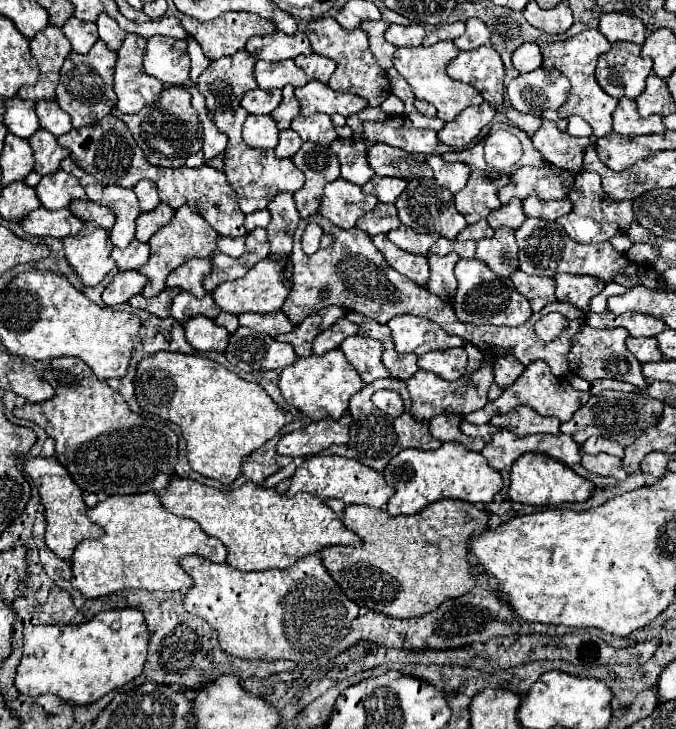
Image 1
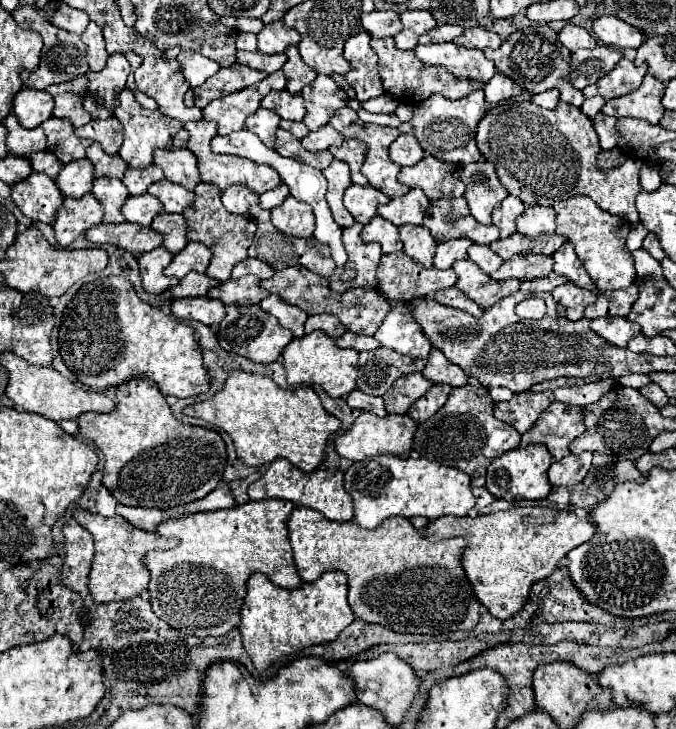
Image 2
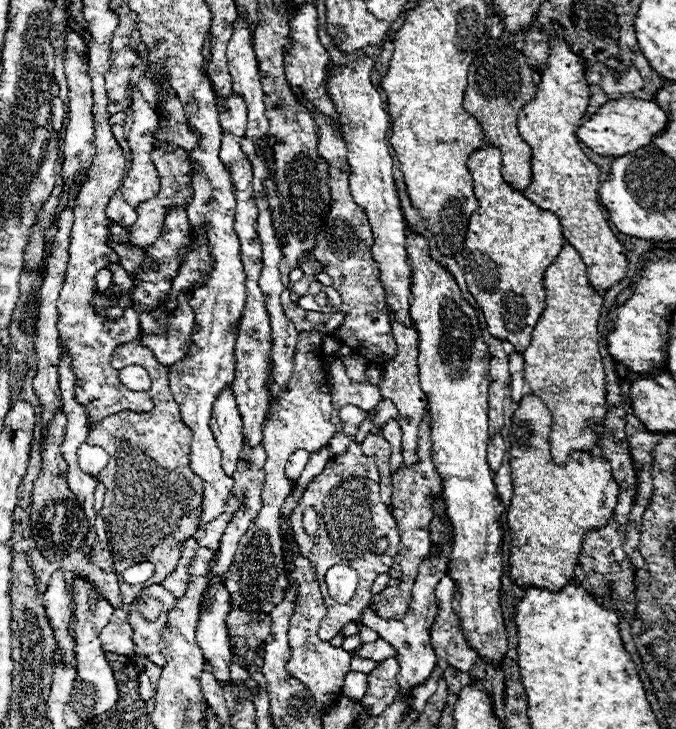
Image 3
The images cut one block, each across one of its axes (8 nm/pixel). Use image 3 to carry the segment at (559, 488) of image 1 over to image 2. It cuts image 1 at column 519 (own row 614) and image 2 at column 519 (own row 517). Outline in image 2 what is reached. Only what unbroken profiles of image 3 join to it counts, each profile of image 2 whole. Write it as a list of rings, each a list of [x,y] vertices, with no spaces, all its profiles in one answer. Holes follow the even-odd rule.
[[[530,444],[524,448],[516,448],[510,450],[502,456],[498,456],[486,474],[486,488],[490,490],[490,494],[494,498],[502,498],[508,502],[516,502],[516,500],[540,500],[546,498],[550,488],[546,470],[552,464],[552,456],[548,452],[548,448],[544,444]],[[510,480],[510,482],[508,482]]]

